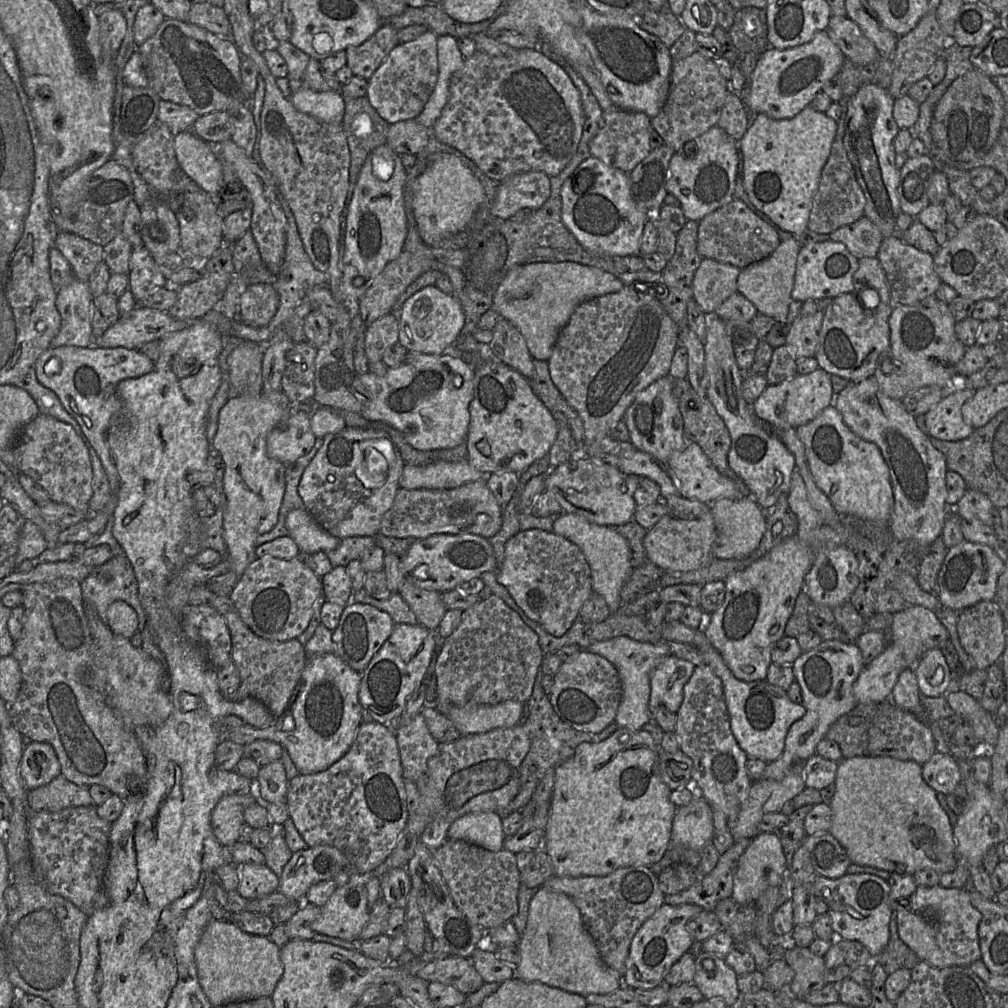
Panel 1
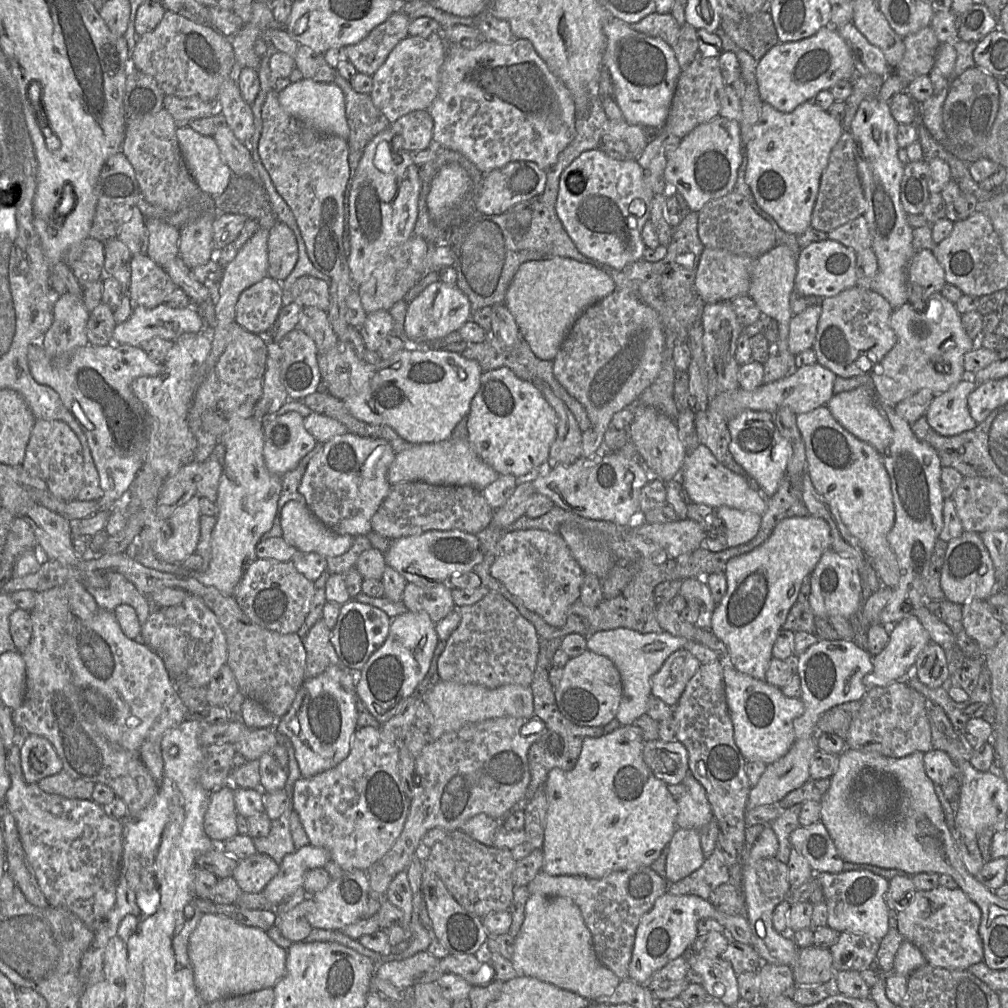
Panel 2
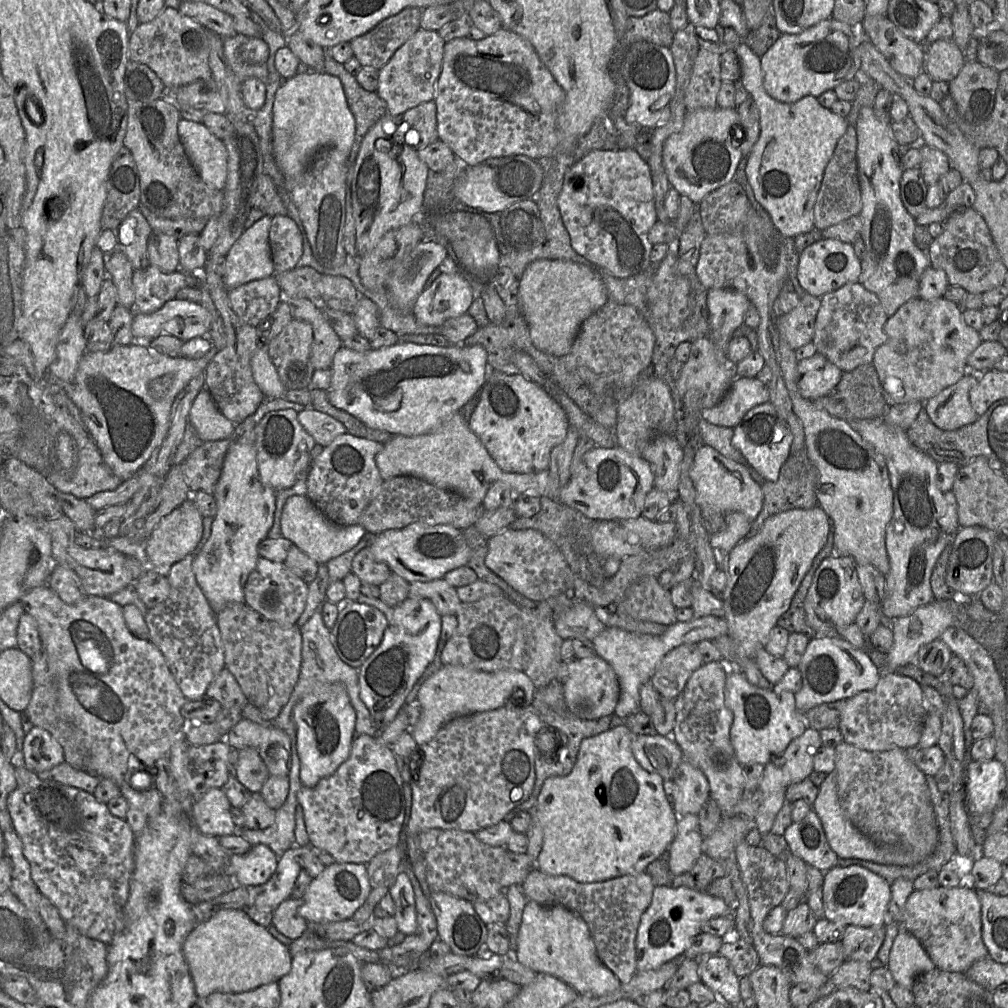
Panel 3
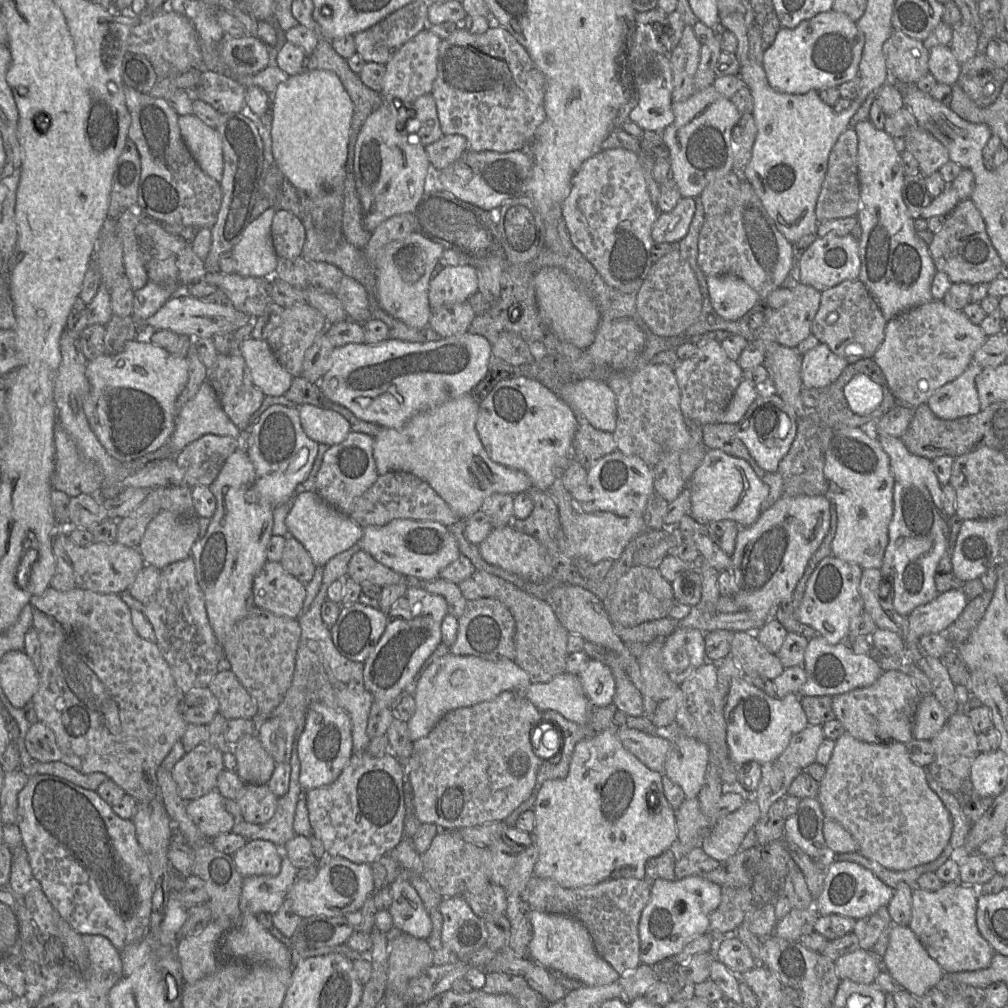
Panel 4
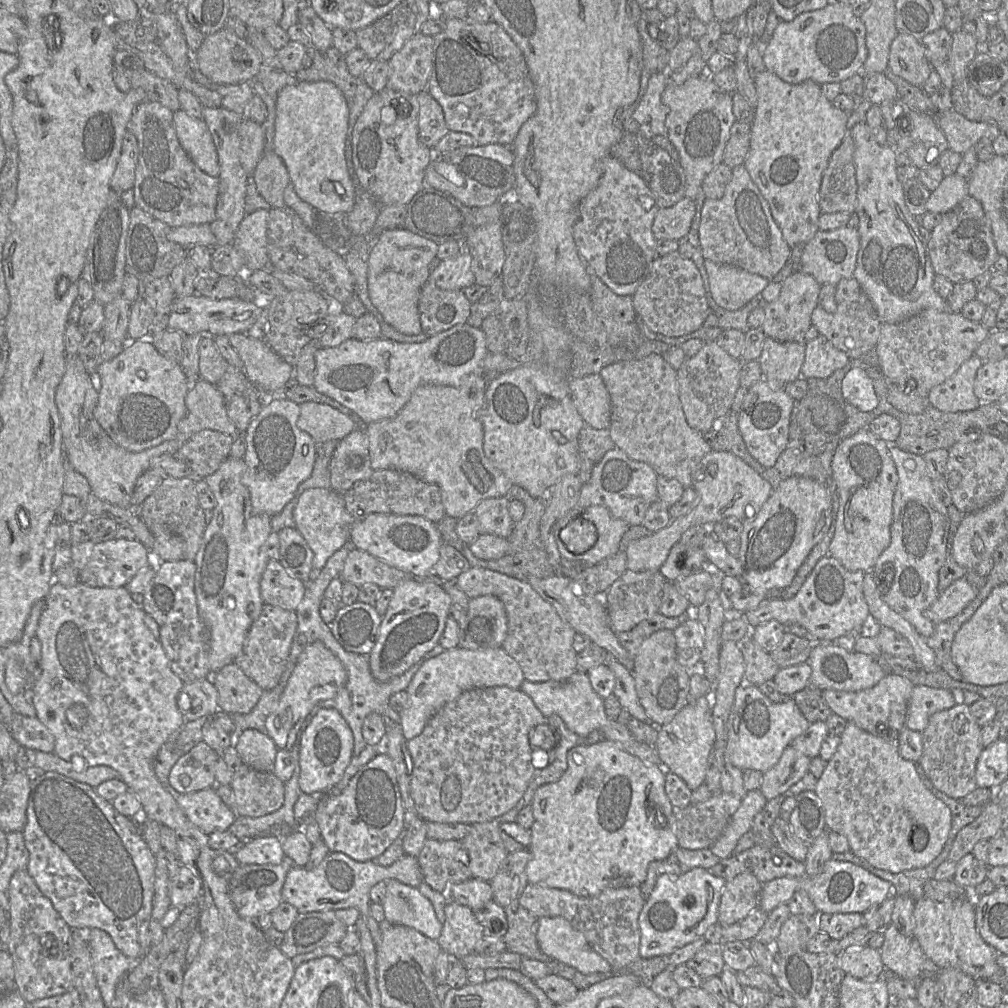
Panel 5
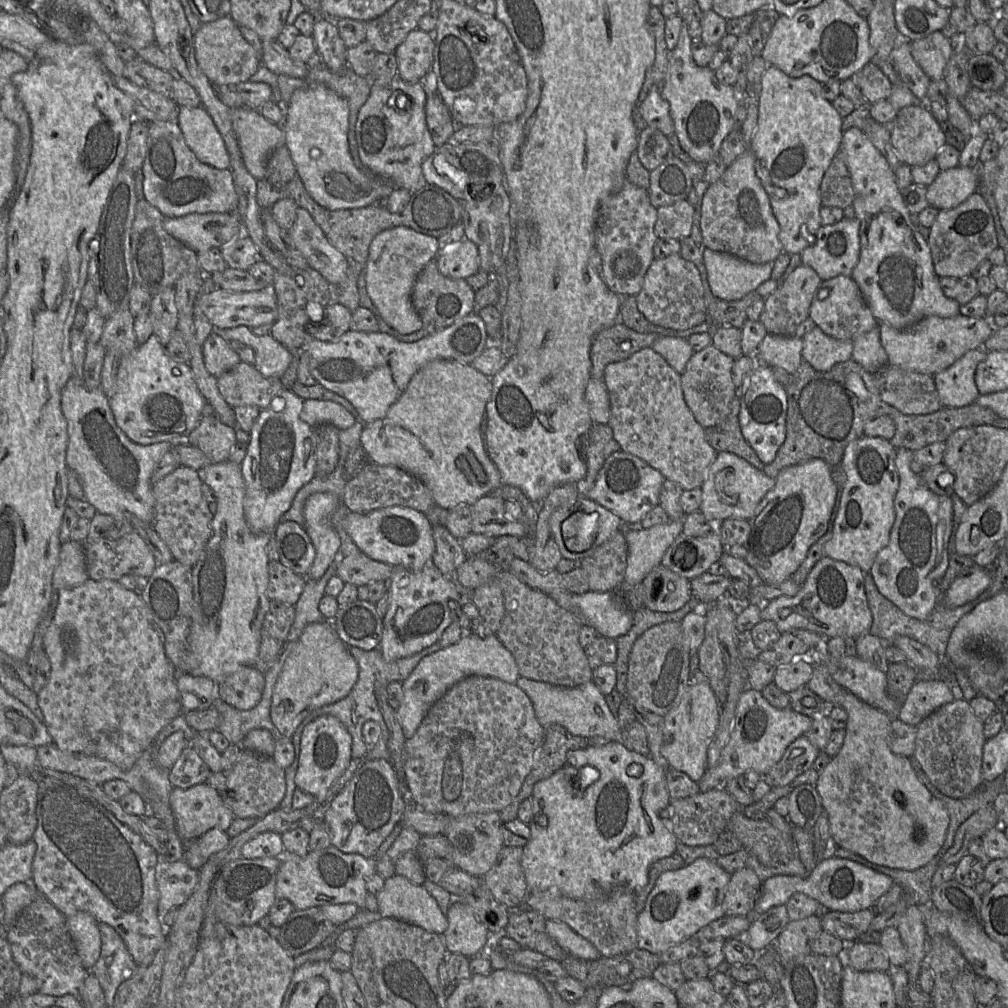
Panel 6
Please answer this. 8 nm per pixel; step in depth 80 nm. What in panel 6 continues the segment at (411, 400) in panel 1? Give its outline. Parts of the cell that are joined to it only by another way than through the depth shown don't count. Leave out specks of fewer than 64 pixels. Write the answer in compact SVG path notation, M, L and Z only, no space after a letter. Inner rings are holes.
M473 312L443 330L413 342L401 341L381 331L350 329L334 341L308 338L301 349L307 352L309 369L317 383L349 400L361 422L370 423L386 415L413 375L428 362L446 359L472 364L485 349L486 340L485 323L478 313Z

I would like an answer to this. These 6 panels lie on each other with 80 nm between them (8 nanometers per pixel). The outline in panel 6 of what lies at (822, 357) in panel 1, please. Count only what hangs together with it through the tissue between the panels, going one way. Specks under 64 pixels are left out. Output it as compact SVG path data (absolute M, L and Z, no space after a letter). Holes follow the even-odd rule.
M839 275L824 280L815 292L809 317L825 334L840 340L853 340L876 326L879 322L873 316L858 284L851 276Z

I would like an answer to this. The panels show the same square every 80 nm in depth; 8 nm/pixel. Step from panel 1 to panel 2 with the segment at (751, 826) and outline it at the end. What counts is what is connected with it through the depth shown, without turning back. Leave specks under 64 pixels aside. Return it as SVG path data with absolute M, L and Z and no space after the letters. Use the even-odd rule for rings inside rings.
M817 735L796 739L783 757L767 764L757 784L751 787L746 811L778 803L789 792L810 780L810 761L817 750Z

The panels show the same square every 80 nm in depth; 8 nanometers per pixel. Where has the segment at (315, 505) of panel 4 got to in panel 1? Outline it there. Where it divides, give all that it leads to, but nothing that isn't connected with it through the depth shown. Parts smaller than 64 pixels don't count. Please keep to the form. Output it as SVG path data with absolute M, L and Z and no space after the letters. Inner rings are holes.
M305 509L289 512L285 525L288 536L304 555L334 550L341 541L323 530Z

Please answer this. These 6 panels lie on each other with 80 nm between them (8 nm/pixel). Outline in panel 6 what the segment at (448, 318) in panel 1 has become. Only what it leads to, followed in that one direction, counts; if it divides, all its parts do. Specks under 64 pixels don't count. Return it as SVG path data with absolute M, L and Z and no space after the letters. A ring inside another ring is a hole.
M464 237L439 249L438 268L441 274L454 279L467 279L480 269L478 246Z

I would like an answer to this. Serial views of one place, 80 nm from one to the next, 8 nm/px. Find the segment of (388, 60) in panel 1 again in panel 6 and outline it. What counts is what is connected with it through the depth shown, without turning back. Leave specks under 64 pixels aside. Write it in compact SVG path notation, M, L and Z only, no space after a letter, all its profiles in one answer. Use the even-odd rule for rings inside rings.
M418 28L409 32L394 51L397 59L397 75L408 82L422 81L431 70L433 49L433 33Z

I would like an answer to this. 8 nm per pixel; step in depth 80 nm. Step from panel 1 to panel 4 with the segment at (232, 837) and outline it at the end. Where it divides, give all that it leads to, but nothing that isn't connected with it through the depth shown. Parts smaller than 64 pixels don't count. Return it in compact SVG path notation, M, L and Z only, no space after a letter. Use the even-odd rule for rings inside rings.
M216 789L187 801L186 811L202 834L209 839L231 832L235 825L234 817L225 808L225 798Z

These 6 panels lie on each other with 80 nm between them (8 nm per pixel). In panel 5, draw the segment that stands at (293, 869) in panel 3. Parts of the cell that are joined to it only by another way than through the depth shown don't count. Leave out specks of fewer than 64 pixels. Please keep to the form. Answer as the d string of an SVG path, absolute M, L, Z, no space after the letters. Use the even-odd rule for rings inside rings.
M284 857L278 865L273 864L240 864L230 882L230 895L238 915L249 921L274 911L282 902L282 887L293 861Z

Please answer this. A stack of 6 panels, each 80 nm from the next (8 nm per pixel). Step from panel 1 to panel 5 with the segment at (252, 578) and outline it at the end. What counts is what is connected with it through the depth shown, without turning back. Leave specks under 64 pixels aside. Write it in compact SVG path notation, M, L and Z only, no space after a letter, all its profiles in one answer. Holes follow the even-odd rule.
M269 560L260 581L260 594L265 604L295 611L303 599L305 583L292 576L276 560Z

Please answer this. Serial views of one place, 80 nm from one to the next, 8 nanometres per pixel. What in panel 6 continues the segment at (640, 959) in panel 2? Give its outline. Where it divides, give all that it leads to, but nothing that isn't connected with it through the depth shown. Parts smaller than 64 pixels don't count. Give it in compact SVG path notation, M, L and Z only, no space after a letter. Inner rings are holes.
M704 857L698 858L678 870L661 874L648 896L645 907L638 913L638 948L660 955L670 947L694 937L702 927L724 916L723 900L730 878L731 875L715 861Z

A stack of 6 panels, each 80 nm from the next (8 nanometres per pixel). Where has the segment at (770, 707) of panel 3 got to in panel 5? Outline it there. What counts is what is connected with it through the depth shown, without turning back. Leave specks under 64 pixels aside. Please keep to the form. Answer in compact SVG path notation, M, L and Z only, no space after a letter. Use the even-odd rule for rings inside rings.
M745 682L737 687L728 716L727 749L730 760L742 771L754 769L764 773L779 761L783 751L804 733L809 725L810 722L799 710L793 697L775 703L758 687Z

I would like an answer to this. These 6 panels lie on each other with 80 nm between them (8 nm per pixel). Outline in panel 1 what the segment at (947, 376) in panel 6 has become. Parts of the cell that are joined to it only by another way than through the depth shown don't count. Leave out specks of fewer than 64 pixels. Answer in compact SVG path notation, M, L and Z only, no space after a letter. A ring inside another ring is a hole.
M961 384L946 392L941 401L925 414L927 435L944 441L959 441L974 431L962 417L962 406L976 390Z

